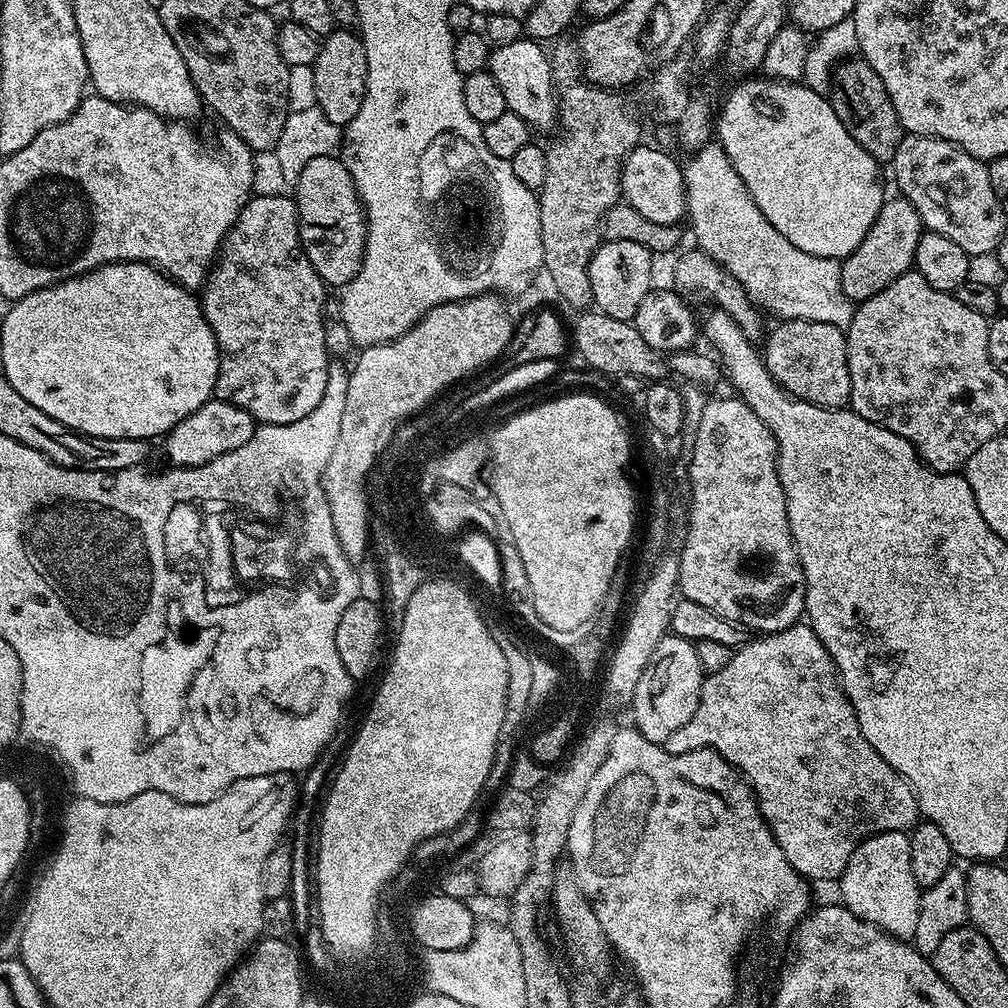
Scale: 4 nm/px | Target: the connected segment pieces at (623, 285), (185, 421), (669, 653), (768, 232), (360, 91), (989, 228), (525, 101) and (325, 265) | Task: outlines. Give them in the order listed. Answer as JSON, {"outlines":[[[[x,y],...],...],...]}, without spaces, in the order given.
{"outlines":[[[[605,239],[590,258],[588,267],[592,304],[610,318],[635,321],[638,306],[642,306],[642,298],[646,298],[646,294],[654,288],[652,260],[654,253],[638,242]]],[[[213,398],[198,406],[194,414],[182,418],[182,422],[175,424],[172,431],[163,437],[164,456],[169,460],[169,465],[193,468],[222,454],[230,454],[230,450],[238,450],[238,446],[246,446],[246,442],[254,438],[257,427],[258,422],[246,410],[225,400]]],[[[671,634],[664,636],[662,642],[658,642],[652,658],[652,663],[644,668],[642,678],[638,678],[638,686],[630,701],[633,720],[631,723],[636,731],[642,734],[642,738],[662,746],[666,742],[666,738],[670,738],[670,734],[674,734],[674,730],[682,730],[682,726],[686,726],[686,722],[690,722],[690,718],[694,718],[694,710],[698,710],[706,673],[698,662],[695,643],[681,636]]],[[[719,142],[703,144],[691,153],[692,157],[683,161],[684,185],[688,191],[687,219],[692,219],[692,232],[696,235],[695,247],[704,252],[714,262],[729,272],[743,286],[746,295],[760,310],[773,312],[781,321],[809,320],[810,322],[826,322],[830,326],[838,326],[847,330],[852,321],[854,302],[846,298],[842,290],[841,261],[811,256],[806,250],[798,250],[770,222],[766,222],[766,214],[758,210],[750,190],[738,178],[738,170],[726,158]]],[[[352,30],[329,32],[323,37],[312,68],[316,106],[325,112],[331,122],[341,126],[349,124],[354,114],[358,114],[366,94],[366,50],[359,35]]],[[[908,134],[890,161],[890,168],[896,175],[899,195],[918,210],[920,223],[927,231],[946,234],[972,258],[995,253],[1000,237],[1006,232],[1006,213],[994,194],[994,186],[990,186],[985,161],[975,160],[957,144],[933,136]]],[[[521,38],[512,44],[497,44],[488,53],[486,71],[492,75],[494,82],[498,82],[498,87],[501,88],[502,95],[506,98],[508,111],[518,114],[518,118],[522,118],[522,122],[526,122],[529,128],[537,133],[548,131],[551,133],[557,127],[558,113],[556,111],[556,87],[552,81],[552,61],[543,43]]],[[[333,156],[314,158],[307,162],[306,168],[294,183],[294,199],[296,213],[300,223],[300,241],[304,247],[306,258],[318,270],[325,285],[343,289],[354,278],[360,268],[360,259],[364,257],[364,233],[366,231],[366,217],[362,211],[360,195],[356,192],[354,178],[350,178],[350,170],[346,170],[343,159]]]]}

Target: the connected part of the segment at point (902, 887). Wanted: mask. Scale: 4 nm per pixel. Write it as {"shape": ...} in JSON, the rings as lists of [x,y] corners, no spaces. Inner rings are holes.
{"shape":[[[878,832],[861,839],[841,874],[839,899],[858,918],[870,922],[897,940],[911,941],[918,930],[922,889],[911,874],[911,842],[908,832]]]}

